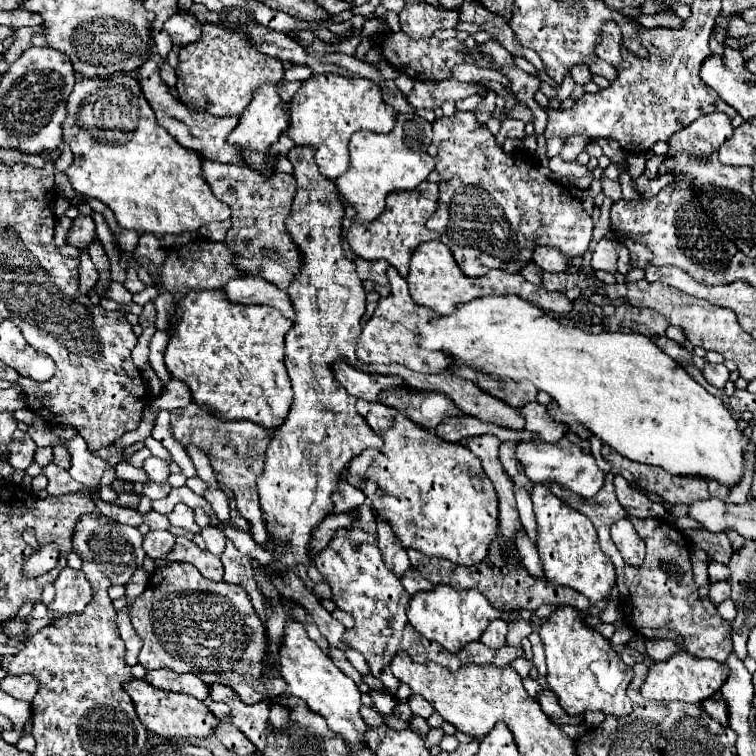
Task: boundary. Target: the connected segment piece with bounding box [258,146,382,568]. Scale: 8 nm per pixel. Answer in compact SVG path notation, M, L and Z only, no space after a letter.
M294 146L286 158L292 162L296 178L296 194L292 200L292 210L286 218L286 230L298 250L302 252L302 266L290 284L288 296L294 306L296 318L294 326L288 330L284 344L284 364L292 382L292 406L286 422L274 432L264 460L264 474L258 476L258 492L260 492L260 508L266 514L270 540L276 544L274 554L278 556L278 566L292 568L298 564L310 564L308 542L310 534L320 520L332 514L332 492L340 482L340 476L346 472L350 460L358 456L362 450L370 446L382 446L382 438L366 424L366 420L356 412L356 398L350 396L344 386L332 376L332 364L344 360L348 364L356 364L356 342L360 334L360 318L366 310L366 292L362 288L362 280L358 278L354 264L344 256L342 250L342 222L344 222L344 204L336 192L336 184L320 174L314 162L314 146Z

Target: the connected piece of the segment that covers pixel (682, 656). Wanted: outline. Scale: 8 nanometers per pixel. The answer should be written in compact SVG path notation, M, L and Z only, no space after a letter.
M674 652L668 660L654 662L646 682L642 684L642 696L646 700L660 700L660 702L680 700L680 702L700 704L706 698L714 696L722 688L726 678L728 678L728 670L724 664L710 658L696 658L690 656L688 652Z

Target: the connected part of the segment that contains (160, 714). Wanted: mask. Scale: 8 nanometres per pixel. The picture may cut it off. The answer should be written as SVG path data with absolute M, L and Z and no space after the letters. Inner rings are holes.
M144 680L126 682L124 690L132 698L140 722L146 726L146 730L150 730L158 736L164 736L164 738L206 738L214 732L214 726L218 724L218 720L206 708L206 704L196 698L190 698L188 694L158 690Z

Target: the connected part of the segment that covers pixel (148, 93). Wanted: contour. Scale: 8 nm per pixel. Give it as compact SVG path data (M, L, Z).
M148 60L140 70L138 70L138 82L142 86L144 98L148 100L148 104L152 106L154 114L156 114L156 122L166 128L166 132L184 148L198 152L202 158L212 160L212 162L224 162L224 164L238 164L244 166L242 154L238 150L238 146L230 146L226 142L226 136L230 134L230 130L234 130L238 116L228 116L228 118L218 118L212 114L206 114L204 110L190 110L184 102L180 102L174 94L170 94L170 88L162 82L160 78L160 68L154 60Z

